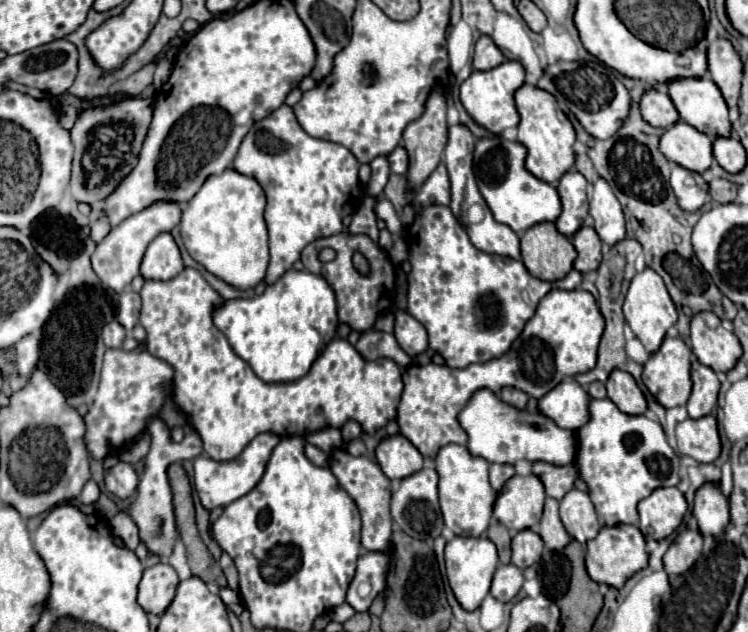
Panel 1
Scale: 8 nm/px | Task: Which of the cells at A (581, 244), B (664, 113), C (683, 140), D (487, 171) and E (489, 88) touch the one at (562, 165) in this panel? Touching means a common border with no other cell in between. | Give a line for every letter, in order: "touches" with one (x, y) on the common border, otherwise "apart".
A: apart
B: apart
C: apart
D: touches (528, 169)
E: touches (516, 105)

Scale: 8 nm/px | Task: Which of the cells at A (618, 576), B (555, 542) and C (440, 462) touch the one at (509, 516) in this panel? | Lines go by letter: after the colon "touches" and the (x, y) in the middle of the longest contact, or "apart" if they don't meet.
A: apart
B: touches (542, 513)
C: touches (493, 505)

